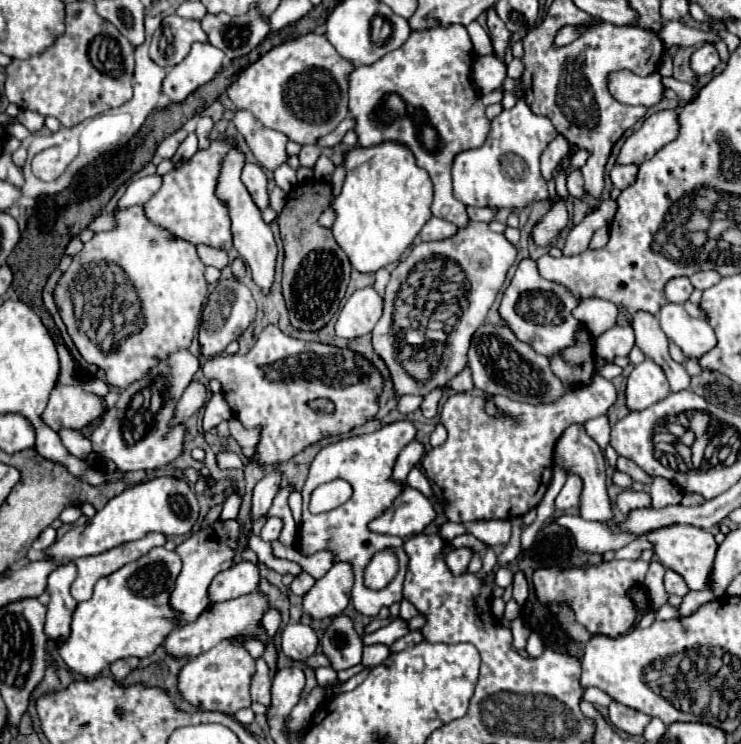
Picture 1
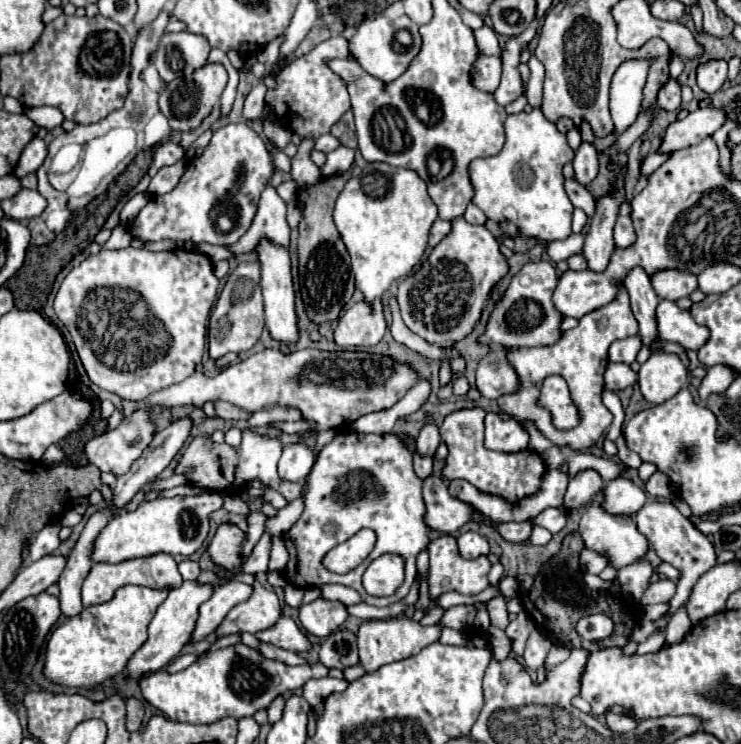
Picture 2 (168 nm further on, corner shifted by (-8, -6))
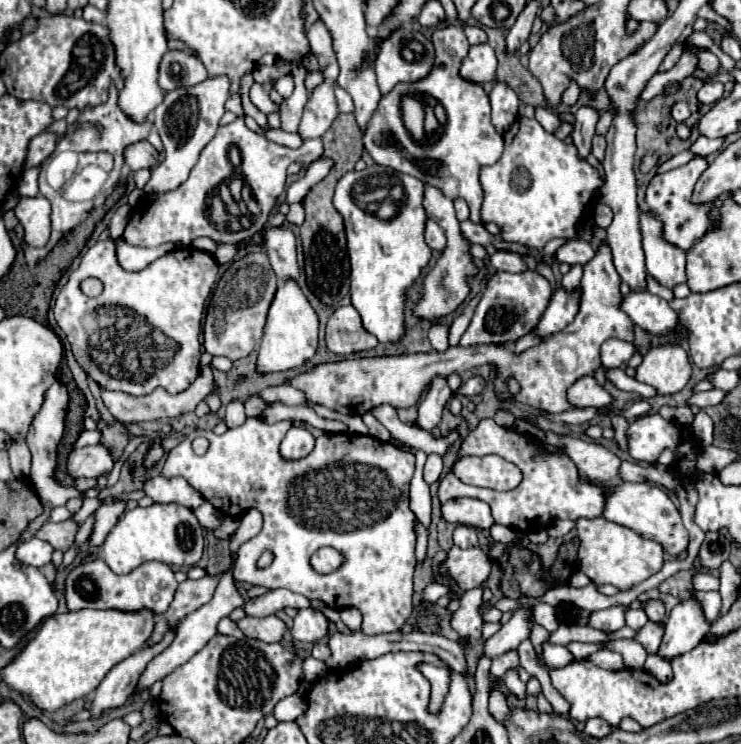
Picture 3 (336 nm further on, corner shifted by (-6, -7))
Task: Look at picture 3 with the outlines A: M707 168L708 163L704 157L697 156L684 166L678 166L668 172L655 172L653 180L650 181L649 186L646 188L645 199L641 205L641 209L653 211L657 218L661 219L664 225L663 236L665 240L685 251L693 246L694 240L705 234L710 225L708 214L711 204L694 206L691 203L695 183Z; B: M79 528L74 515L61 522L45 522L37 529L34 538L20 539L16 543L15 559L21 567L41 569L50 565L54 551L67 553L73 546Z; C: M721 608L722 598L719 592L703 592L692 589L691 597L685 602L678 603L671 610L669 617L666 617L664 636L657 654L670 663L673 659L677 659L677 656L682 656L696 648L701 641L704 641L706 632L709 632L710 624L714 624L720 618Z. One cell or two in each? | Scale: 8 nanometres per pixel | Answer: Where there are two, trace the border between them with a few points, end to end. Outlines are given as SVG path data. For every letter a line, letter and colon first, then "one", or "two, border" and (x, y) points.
A: one
B: two, border (34, 538), (43, 539), (53, 551)
C: two, border (691, 596), (700, 607), (702, 615), (709, 625)

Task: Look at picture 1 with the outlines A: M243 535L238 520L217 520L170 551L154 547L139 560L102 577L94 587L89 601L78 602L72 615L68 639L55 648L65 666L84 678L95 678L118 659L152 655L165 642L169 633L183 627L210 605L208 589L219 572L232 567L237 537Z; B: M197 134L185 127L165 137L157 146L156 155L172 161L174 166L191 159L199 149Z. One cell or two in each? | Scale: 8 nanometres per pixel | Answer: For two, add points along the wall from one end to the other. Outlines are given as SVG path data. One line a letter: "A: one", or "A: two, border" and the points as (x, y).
A: two, border (176, 551), (181, 568), (169, 594), (169, 605), (178, 615), (176, 627)
B: two, border (189, 130), (170, 157), (170, 160)

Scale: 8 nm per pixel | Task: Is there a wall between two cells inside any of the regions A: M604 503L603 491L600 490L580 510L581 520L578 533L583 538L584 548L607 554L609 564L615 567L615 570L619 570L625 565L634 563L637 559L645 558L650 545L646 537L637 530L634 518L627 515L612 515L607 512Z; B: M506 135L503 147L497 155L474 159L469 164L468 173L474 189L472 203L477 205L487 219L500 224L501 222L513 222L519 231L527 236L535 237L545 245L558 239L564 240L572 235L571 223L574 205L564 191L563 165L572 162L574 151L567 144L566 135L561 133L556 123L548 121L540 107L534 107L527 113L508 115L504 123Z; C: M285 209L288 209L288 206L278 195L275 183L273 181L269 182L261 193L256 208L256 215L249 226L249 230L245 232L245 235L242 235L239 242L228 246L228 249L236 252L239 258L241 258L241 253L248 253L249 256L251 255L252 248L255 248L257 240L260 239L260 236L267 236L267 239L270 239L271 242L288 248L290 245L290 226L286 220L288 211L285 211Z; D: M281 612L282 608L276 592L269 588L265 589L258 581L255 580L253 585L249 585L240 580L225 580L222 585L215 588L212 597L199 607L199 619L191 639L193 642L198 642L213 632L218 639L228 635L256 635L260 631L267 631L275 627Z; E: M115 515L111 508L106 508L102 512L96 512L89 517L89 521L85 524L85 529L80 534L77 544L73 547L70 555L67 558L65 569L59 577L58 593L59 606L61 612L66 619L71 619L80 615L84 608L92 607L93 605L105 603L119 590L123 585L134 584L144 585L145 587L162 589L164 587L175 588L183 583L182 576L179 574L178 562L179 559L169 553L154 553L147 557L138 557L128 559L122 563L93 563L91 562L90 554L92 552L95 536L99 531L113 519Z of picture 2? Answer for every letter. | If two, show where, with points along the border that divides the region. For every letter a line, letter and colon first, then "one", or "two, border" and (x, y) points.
A: one
B: one
C: one
D: two, border (253, 585), (251, 594), (243, 602), (239, 602), (222, 619), (215, 628), (215, 631)
E: two, border (93, 563), (87, 571), (80, 588), (81, 601), (84, 607)

